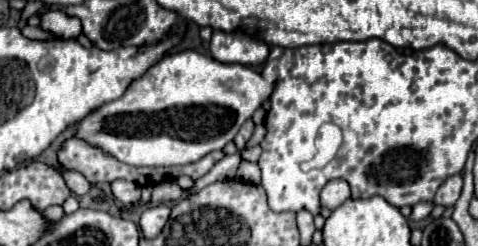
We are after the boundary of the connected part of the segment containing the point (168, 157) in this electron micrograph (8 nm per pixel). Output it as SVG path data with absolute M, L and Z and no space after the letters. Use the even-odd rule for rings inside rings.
M181 51L167 55L157 65L153 65L139 81L131 83L123 97L89 113L81 121L77 137L135 167L189 165L233 141L239 127L251 119L265 101L269 101L269 91L273 91L273 83L267 83L263 75L251 67L221 63L197 51Z

